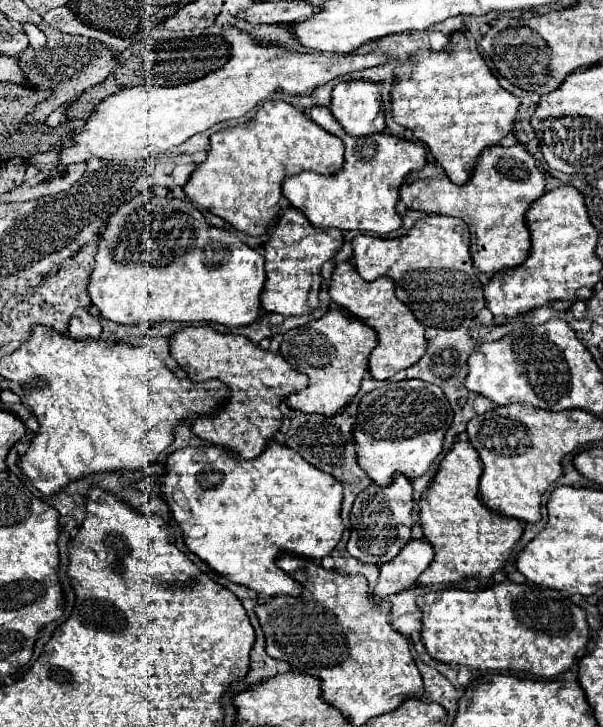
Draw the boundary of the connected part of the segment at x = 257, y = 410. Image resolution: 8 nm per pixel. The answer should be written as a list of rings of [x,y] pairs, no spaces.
[[[186,327],[178,333],[174,333],[170,337],[170,353],[176,359],[176,363],[188,373],[188,377],[192,381],[206,381],[206,379],[220,379],[228,389],[230,389],[230,399],[228,405],[212,415],[202,415],[198,419],[192,421],[192,431],[194,435],[198,435],[200,439],[212,443],[212,445],[220,445],[226,449],[232,449],[234,453],[238,453],[242,459],[254,459],[260,457],[266,449],[266,445],[270,443],[270,439],[274,439],[274,435],[280,431],[282,427],[282,413],[280,413],[280,403],[290,395],[296,393],[300,389],[304,389],[308,385],[308,377],[294,371],[282,355],[276,355],[272,351],[264,351],[258,345],[254,345],[250,339],[242,337],[242,335],[230,335],[230,333],[218,333],[212,327]]]

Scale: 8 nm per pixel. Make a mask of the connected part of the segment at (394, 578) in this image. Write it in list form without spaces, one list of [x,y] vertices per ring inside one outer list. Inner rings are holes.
[[[426,539],[408,541],[408,545],[400,551],[396,559],[380,565],[380,579],[374,589],[374,597],[384,599],[392,593],[400,593],[416,585],[418,577],[432,561],[434,561],[434,551]]]

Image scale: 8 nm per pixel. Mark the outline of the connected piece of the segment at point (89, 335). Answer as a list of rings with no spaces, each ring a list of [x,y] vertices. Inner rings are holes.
[[[78,309],[74,313],[74,317],[70,319],[68,331],[74,339],[90,339],[90,341],[98,341],[102,335],[102,327],[100,321],[92,319],[92,315],[88,313],[88,309]]]

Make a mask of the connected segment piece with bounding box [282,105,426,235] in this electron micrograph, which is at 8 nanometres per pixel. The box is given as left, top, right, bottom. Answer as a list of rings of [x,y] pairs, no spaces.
[[[320,105],[312,107],[310,119],[346,143],[344,169],[338,175],[326,175],[326,177],[308,171],[294,177],[286,177],[286,181],[282,183],[284,197],[292,203],[292,207],[300,209],[314,227],[320,229],[326,227],[336,227],[342,231],[358,229],[358,231],[374,231],[378,235],[398,231],[402,227],[402,217],[396,211],[396,203],[400,199],[400,185],[412,171],[418,171],[426,165],[426,149],[412,141],[398,139],[386,133],[366,137],[346,135],[328,107]]]

